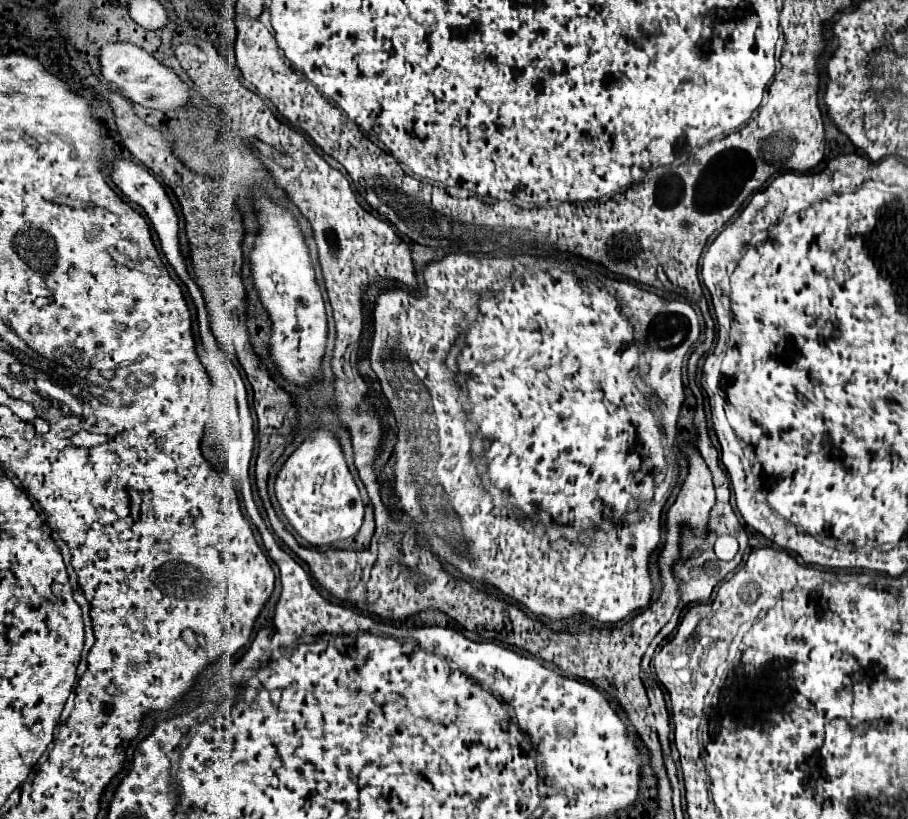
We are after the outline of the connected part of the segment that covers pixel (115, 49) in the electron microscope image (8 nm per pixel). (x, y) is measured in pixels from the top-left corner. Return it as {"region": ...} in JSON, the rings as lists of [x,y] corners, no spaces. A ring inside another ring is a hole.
{"region":[[[105,43],[99,49],[101,75],[119,87],[121,95],[133,103],[159,111],[181,111],[189,105],[189,87],[175,75],[175,71],[161,65],[153,55],[131,43]]]}

